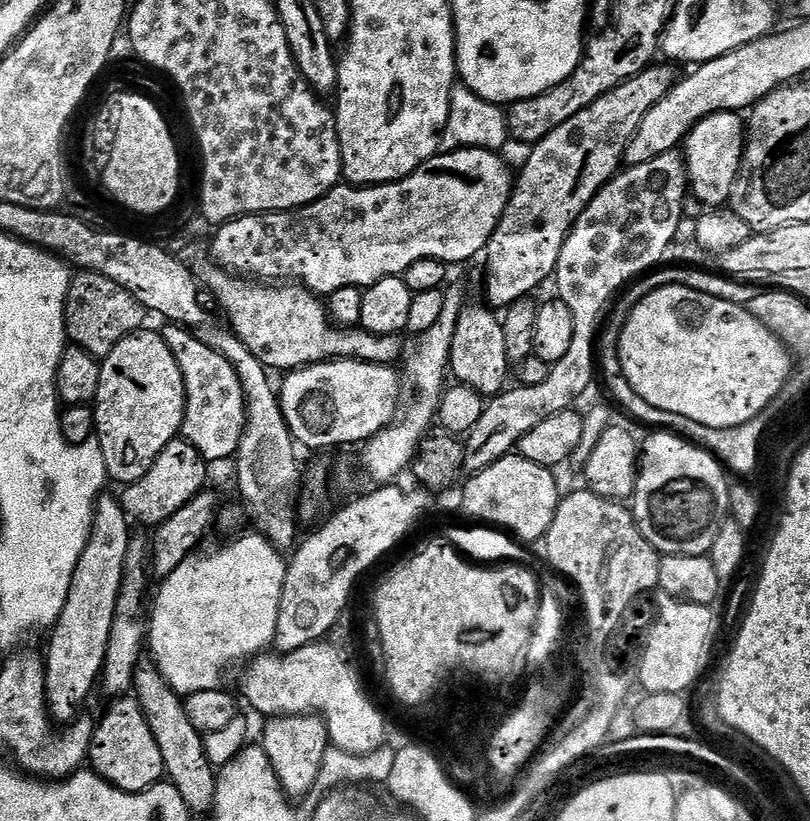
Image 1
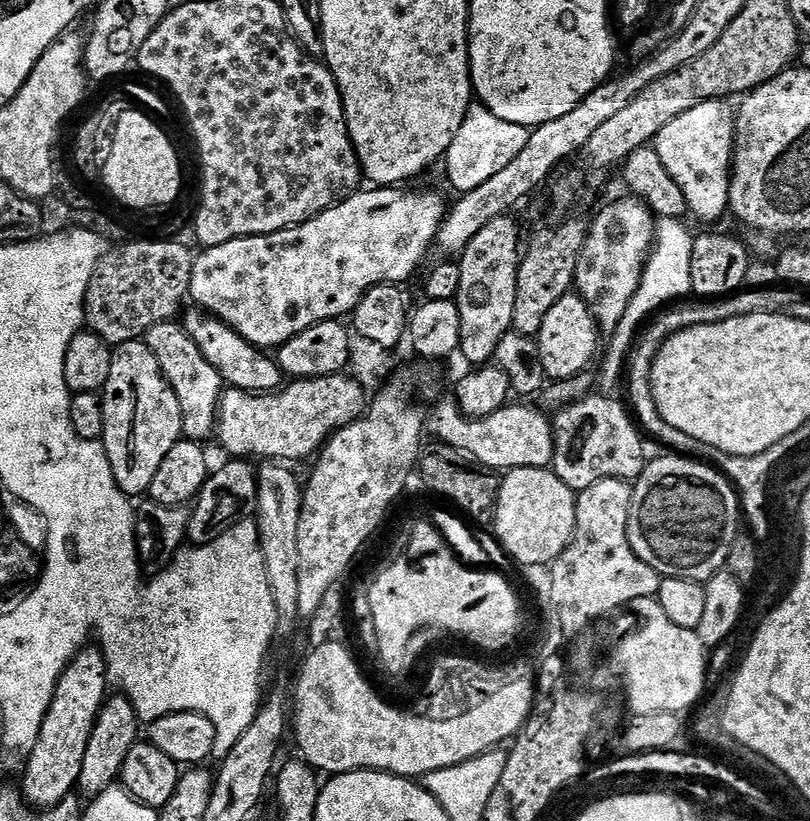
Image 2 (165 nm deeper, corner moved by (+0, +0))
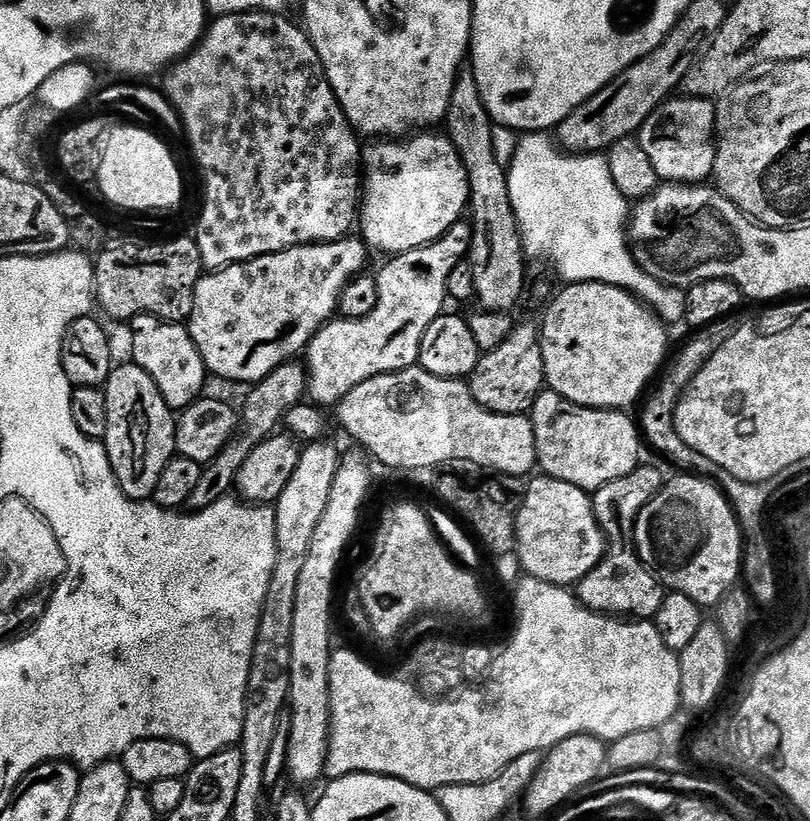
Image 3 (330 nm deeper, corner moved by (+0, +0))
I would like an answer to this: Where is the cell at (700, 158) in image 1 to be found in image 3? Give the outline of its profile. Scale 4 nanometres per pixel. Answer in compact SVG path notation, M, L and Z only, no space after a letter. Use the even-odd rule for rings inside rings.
M672 98L659 109L660 125L656 128L655 119L647 120L638 133L638 139L646 154L650 154L650 162L654 162L654 170L664 182L683 182L695 184L713 175L716 171L716 140L714 129L718 124L718 112L711 99L691 98L692 100L676 100Z

